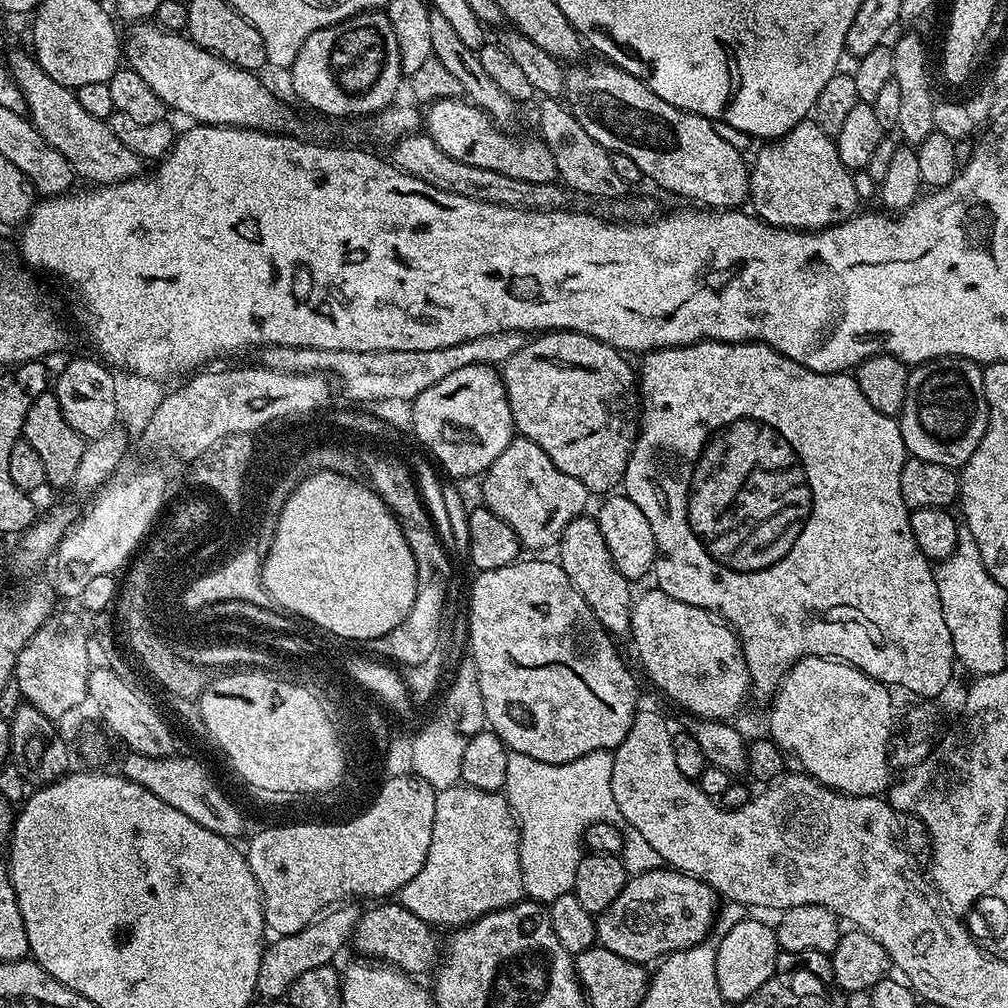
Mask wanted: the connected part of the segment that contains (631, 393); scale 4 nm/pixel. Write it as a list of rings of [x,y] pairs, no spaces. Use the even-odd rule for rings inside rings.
[[[548,330],[537,336],[540,336],[537,340],[529,339],[525,342],[518,354],[510,354],[508,361],[502,366],[515,431],[530,442],[542,446],[542,450],[550,454],[550,462],[554,462],[554,466],[558,466],[562,474],[578,478],[589,493],[611,493],[615,489],[612,487],[615,484],[617,487],[623,481],[632,447],[636,445],[637,373],[624,361],[627,360],[625,353],[609,344],[603,344],[593,336],[563,330]]]

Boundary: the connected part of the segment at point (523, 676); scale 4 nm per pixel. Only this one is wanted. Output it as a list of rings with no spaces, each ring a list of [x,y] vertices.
[[[517,559],[514,564],[507,564],[498,570],[481,572],[472,584],[472,601],[468,604],[468,644],[472,647],[470,659],[478,670],[478,686],[482,686],[482,706],[486,710],[486,724],[499,736],[508,749],[518,754],[526,754],[538,762],[547,764],[565,764],[574,762],[591,752],[614,750],[624,741],[638,711],[636,705],[636,680],[630,669],[624,665],[620,652],[616,649],[617,641],[598,622],[598,618],[586,606],[582,594],[574,590],[570,578],[560,569],[559,563],[548,560]]]

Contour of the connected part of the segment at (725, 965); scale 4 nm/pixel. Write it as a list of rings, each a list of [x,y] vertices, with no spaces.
[[[740,920],[729,928],[715,949],[716,985],[727,1003],[739,1004],[775,975],[780,947],[775,929],[769,925],[756,920]]]

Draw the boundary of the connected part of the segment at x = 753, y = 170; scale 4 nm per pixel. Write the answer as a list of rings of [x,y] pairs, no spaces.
[[[811,119],[801,120],[784,136],[767,141],[764,148],[750,164],[748,173],[748,195],[751,211],[759,216],[765,224],[777,228],[794,228],[797,230],[819,230],[830,224],[840,224],[849,216],[856,215],[861,207],[860,196],[854,190],[852,172],[838,158],[836,141],[833,137],[822,134]]]

